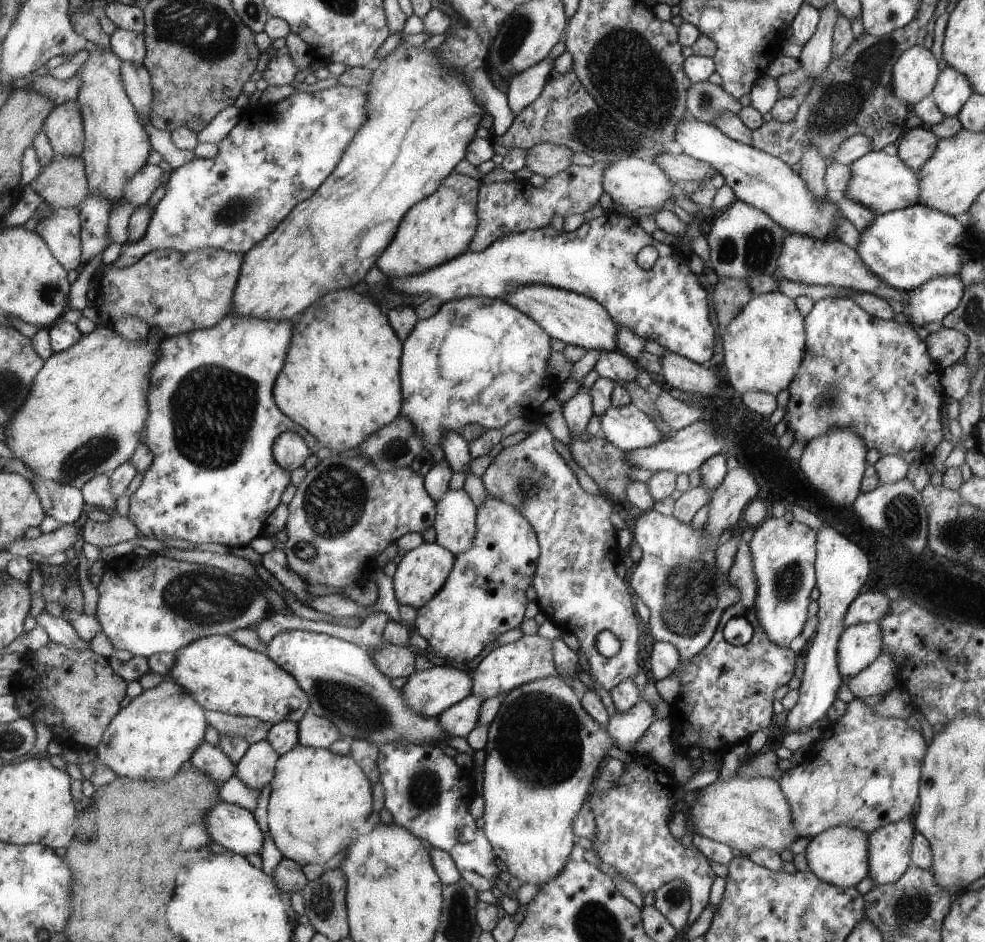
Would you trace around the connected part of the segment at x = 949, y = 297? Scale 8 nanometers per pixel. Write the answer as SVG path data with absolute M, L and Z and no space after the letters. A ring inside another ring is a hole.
M959 275L933 277L927 283L906 292L906 300L902 305L902 314L909 318L911 326L921 327L928 322L939 322L948 312L951 312L964 296L964 286Z

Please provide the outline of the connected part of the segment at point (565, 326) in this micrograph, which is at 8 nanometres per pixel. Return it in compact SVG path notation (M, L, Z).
M509 285L509 292L506 293L503 299L527 314L527 316L532 317L533 320L536 320L553 338L562 340L564 343L583 347L587 351L596 350L599 353L619 350L617 348L617 331L619 326L608 315L604 305L593 300L590 296L547 285L523 285L516 289Z

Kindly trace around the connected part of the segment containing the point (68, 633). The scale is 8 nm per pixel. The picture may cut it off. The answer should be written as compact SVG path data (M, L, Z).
M46 608L38 614L35 619L37 623L43 627L49 634L49 640L56 643L63 643L71 648L88 649L91 644L89 641L84 641L76 628L71 624L71 621L61 617L54 617Z

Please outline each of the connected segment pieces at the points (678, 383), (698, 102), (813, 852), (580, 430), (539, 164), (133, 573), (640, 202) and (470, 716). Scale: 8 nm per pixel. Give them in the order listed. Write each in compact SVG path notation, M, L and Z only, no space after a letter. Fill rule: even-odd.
M664 350L660 358L660 378L663 382L685 392L699 392L703 396L717 394L717 376L709 366L700 365L685 357Z
M707 81L691 83L686 90L686 112L691 117L705 123L711 123L722 112L737 115L742 107L738 99L727 94L721 85Z
M841 825L828 828L810 838L803 850L807 870L822 881L837 885L841 889L855 887L862 878L868 876L868 852L868 834L864 830Z
M580 386L578 393L564 404L572 438L587 432L588 424L593 418L593 397L591 388Z
M541 143L528 150L526 173L540 174L546 179L559 175L571 165L573 151L553 143Z
M129 554L119 562L107 564L102 580L98 584L98 589L100 590L100 601L96 617L103 625L103 633L109 638L115 650L127 650L127 652L130 652L132 655L144 656L146 659L157 653L175 653L179 651L180 648L187 646L189 643L201 637L209 635L231 635L233 631L251 626L251 623L255 623L257 626L261 624L265 618L269 618L269 616L275 613L272 608L272 602L269 600L267 594L265 594L264 588L260 587L255 579L250 579L246 576L235 576L235 573L230 573L208 565L167 558L167 556L162 554L151 554L148 557Z
M637 157L611 161L603 170L602 180L603 194L608 194L616 205L629 210L645 206L655 209L656 212L660 211L661 206L667 204L669 197L673 196L671 182L675 183L654 162Z
M471 693L438 716L441 728L451 736L466 736L478 726L484 698Z

